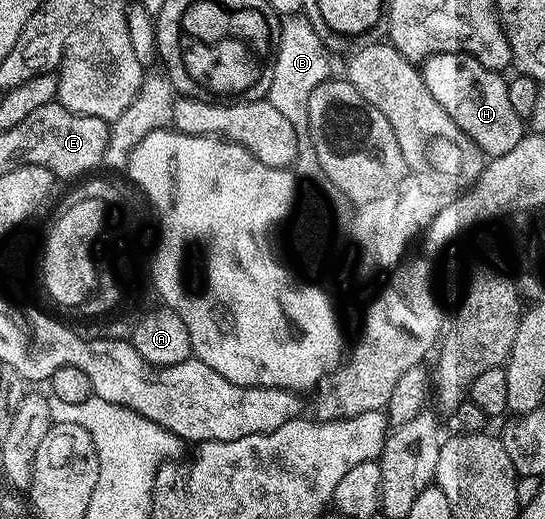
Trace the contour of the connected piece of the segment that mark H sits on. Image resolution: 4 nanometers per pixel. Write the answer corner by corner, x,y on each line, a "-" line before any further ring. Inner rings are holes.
444,52
428,57
421,68
421,77
435,102
447,110
451,122
479,146
486,157
515,150
523,135
523,118
515,114
507,94
507,80
500,72
487,70
468,52

